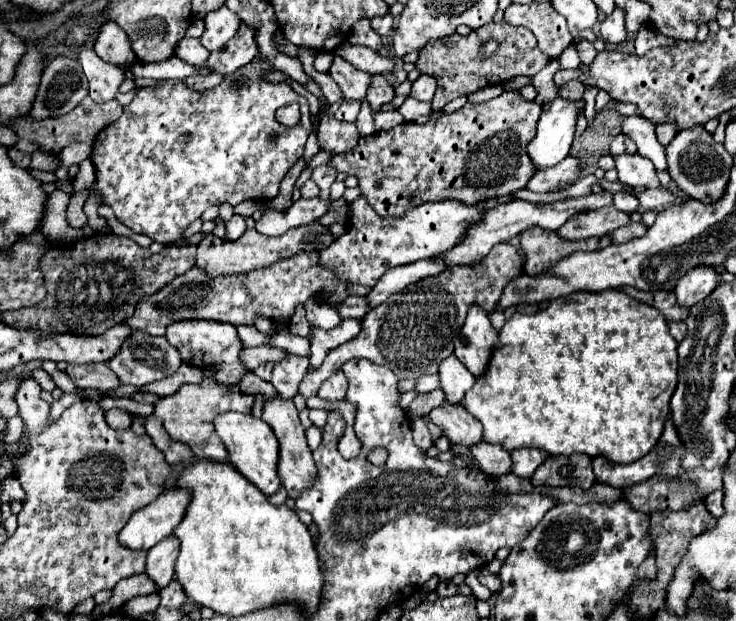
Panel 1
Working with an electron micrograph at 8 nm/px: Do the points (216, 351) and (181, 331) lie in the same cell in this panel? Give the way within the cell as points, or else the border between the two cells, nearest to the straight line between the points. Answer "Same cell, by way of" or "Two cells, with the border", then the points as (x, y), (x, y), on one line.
Same cell, by way of (198, 336)

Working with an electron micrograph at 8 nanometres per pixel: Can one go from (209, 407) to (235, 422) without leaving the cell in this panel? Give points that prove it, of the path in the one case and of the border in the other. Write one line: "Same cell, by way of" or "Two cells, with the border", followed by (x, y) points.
Two cells, with the border (228, 462), (228, 451), (218, 434), (216, 434), (213, 421), (222, 412), (251, 413)

